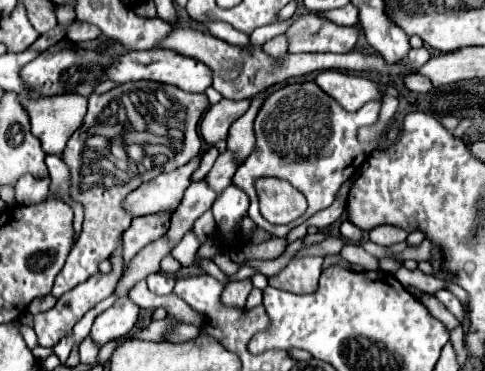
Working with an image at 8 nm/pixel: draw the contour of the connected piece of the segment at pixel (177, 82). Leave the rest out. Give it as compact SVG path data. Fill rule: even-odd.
M154 48L154 50L124 54L122 58L118 58L114 62L114 66L110 66L106 70L106 78L104 80L114 80L118 84L132 82L132 80L152 80L152 82L178 86L184 92L204 92L212 84L212 70L206 64L202 64L202 62L194 62L194 58L176 54L172 50Z

